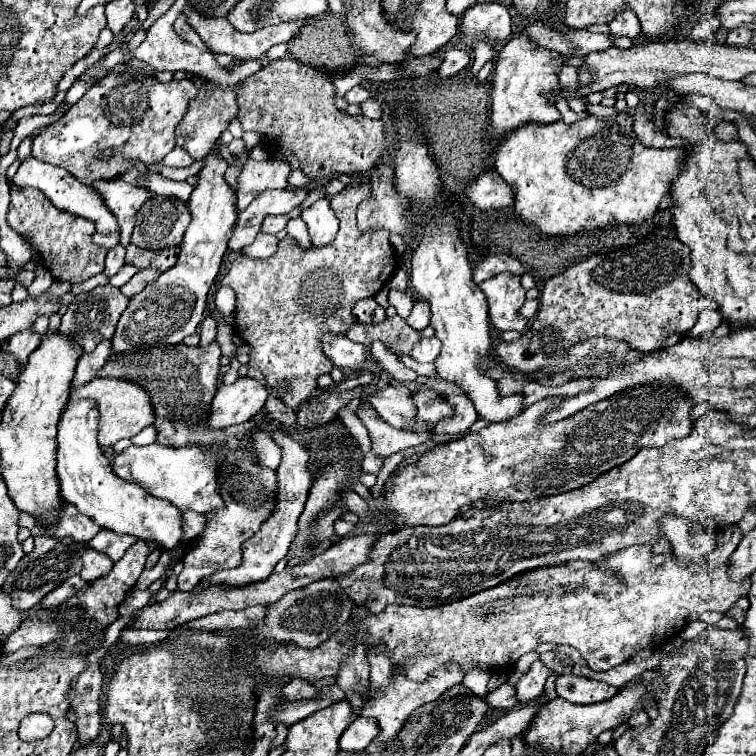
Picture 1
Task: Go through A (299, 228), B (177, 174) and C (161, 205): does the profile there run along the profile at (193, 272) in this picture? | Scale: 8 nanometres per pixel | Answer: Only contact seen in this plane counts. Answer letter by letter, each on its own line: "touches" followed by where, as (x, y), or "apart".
A: apart
B: touches (200, 168)
C: touches (188, 223)

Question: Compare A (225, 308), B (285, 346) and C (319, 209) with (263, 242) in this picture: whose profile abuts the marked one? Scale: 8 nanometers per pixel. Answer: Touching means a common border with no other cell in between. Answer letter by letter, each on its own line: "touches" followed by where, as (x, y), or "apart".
A: apart
B: touches (259, 258)
C: apart

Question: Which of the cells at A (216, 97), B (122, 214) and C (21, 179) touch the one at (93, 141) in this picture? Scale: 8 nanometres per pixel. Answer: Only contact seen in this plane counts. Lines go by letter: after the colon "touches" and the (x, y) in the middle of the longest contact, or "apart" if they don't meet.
A: touches (183, 117)
B: touches (104, 179)
C: touches (61, 167)

